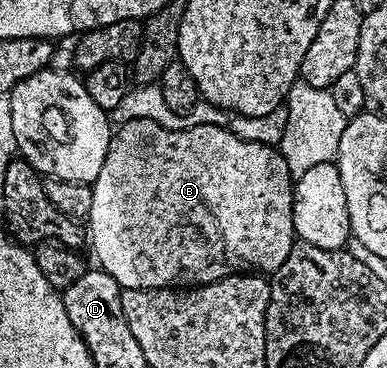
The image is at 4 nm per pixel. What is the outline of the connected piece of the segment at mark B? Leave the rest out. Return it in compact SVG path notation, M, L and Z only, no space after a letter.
M151 120L120 123L110 137L107 160L103 160L99 176L91 183L93 199L91 216L87 220L87 242L90 247L93 245L93 254L97 257L96 265L119 282L122 290L167 290L178 284L218 282L231 277L232 274L275 271L289 255L289 246L287 241L285 242L287 214L286 211L285 214L281 211L281 176L283 177L283 163L279 149L240 139L224 125L221 127L193 124L187 130L169 130Z

